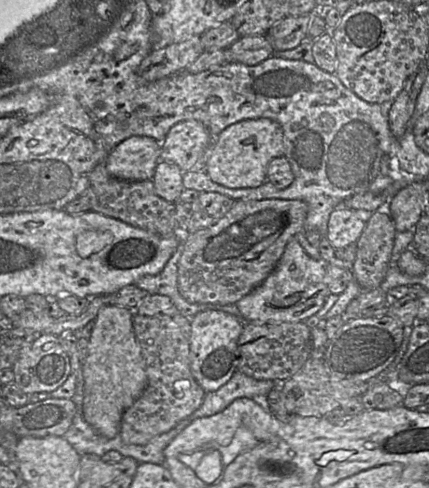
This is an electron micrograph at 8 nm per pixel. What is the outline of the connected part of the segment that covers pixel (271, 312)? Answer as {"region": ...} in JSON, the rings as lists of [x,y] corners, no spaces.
{"region":[[[293,237],[275,269],[252,292],[235,304],[244,323],[304,322],[318,312],[331,294],[327,285],[326,262],[311,258]]]}

